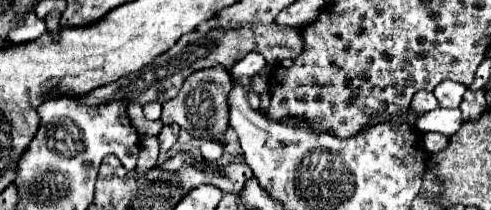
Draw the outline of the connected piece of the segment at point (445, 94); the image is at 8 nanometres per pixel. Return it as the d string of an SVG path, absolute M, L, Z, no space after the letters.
M444 80L436 86L434 96L438 98L442 108L458 108L462 102L462 96L466 92L466 86L460 82L452 82L452 80Z

